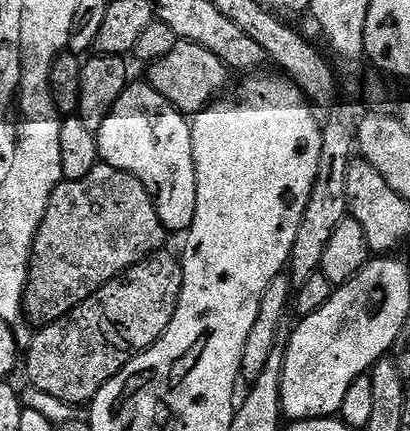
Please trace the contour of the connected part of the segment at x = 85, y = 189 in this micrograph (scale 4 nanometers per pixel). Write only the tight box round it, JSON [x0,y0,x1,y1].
[24,165,168,325]

